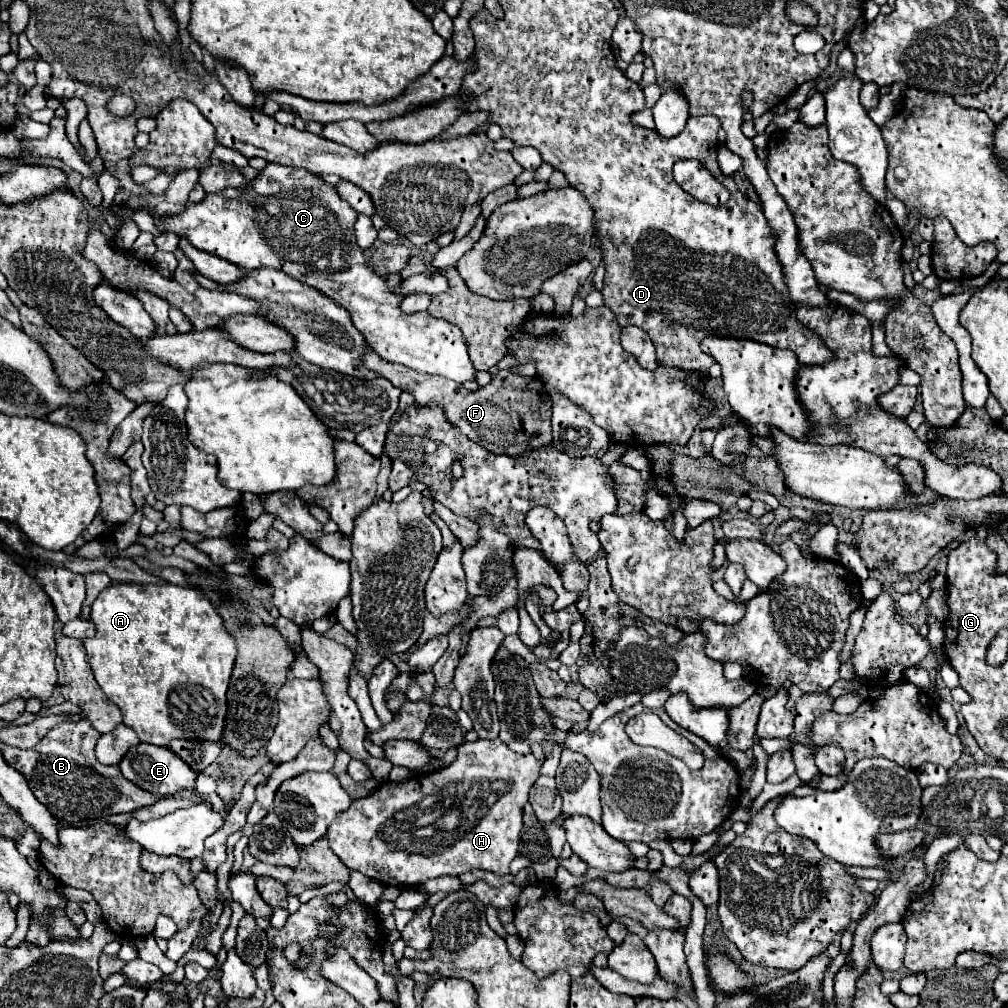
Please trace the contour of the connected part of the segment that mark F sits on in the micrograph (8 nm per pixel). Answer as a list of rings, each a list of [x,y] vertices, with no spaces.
[[[374,350],[366,352],[364,364],[370,370],[378,372],[382,378],[390,380],[394,386],[402,388],[402,392],[410,392],[416,404],[420,406],[438,404],[444,410],[446,418],[450,418],[450,422],[458,426],[462,434],[466,434],[472,442],[484,446],[494,454],[522,456],[522,452],[546,448],[552,444],[552,428],[550,428],[552,404],[544,384],[538,378],[526,378],[512,374],[508,370],[500,370],[488,386],[470,392],[464,386],[458,386],[442,376],[438,378],[432,374],[414,372],[412,368],[406,368],[402,364],[390,364],[382,360]]]

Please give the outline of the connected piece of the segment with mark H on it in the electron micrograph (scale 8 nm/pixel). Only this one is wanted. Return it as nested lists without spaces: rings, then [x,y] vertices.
[[[500,738],[464,742],[456,752],[456,760],[446,768],[406,782],[384,782],[374,794],[354,800],[352,806],[340,812],[334,824],[330,824],[328,840],[332,852],[350,870],[358,870],[396,888],[412,888],[438,876],[460,876],[472,868],[508,874],[508,866],[518,854],[522,808],[528,802],[532,784],[540,776],[540,762],[532,754],[520,756],[512,752]]]

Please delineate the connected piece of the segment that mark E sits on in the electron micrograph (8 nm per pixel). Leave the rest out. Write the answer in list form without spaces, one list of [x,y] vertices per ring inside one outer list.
[[[140,742],[138,746],[130,748],[130,752],[126,752],[126,756],[118,766],[130,782],[134,782],[136,786],[156,796],[168,796],[182,788],[194,788],[194,782],[196,782],[196,772],[192,772],[184,760],[178,760],[178,756],[174,756],[174,752],[170,752],[170,748],[166,746],[152,746],[152,744]]]

